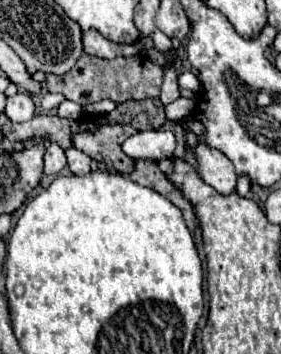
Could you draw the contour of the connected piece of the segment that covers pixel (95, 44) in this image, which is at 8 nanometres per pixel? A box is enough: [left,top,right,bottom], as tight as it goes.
[82,29,124,59]

